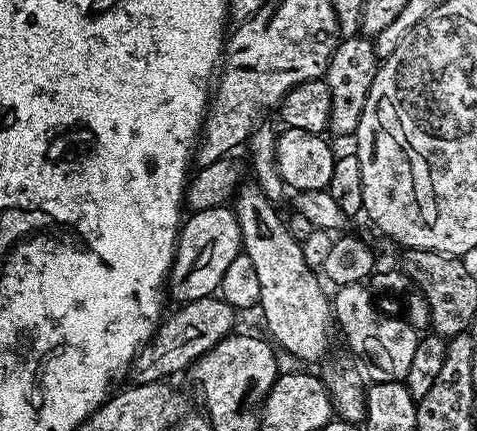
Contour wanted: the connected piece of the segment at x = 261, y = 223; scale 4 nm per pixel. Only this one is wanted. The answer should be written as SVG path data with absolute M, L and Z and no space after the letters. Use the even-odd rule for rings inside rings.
M254 180L238 187L232 209L240 224L243 251L256 268L260 284L258 306L266 321L265 333L292 357L321 363L327 357L330 329L333 331L336 323L331 295L318 283L315 269L305 263L302 243L295 240L286 226L286 218L278 215L279 207L266 198Z

